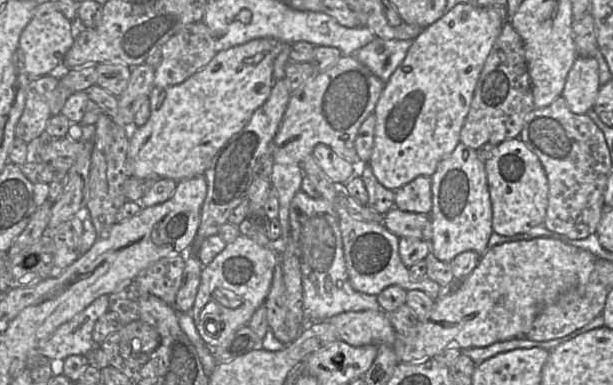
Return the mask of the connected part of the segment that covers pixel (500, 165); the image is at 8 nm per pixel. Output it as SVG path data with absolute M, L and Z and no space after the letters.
M514 138L497 145L492 157L484 164L492 204L493 232L510 237L527 233L532 228L543 225L548 206L549 186L545 170L537 155L521 139Z

